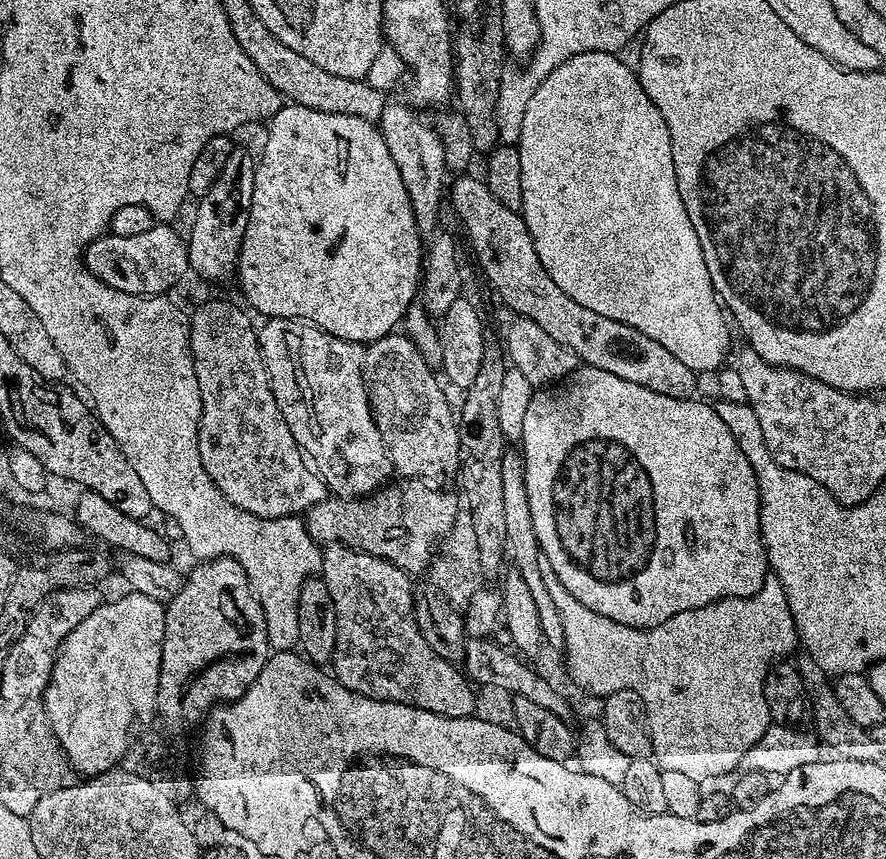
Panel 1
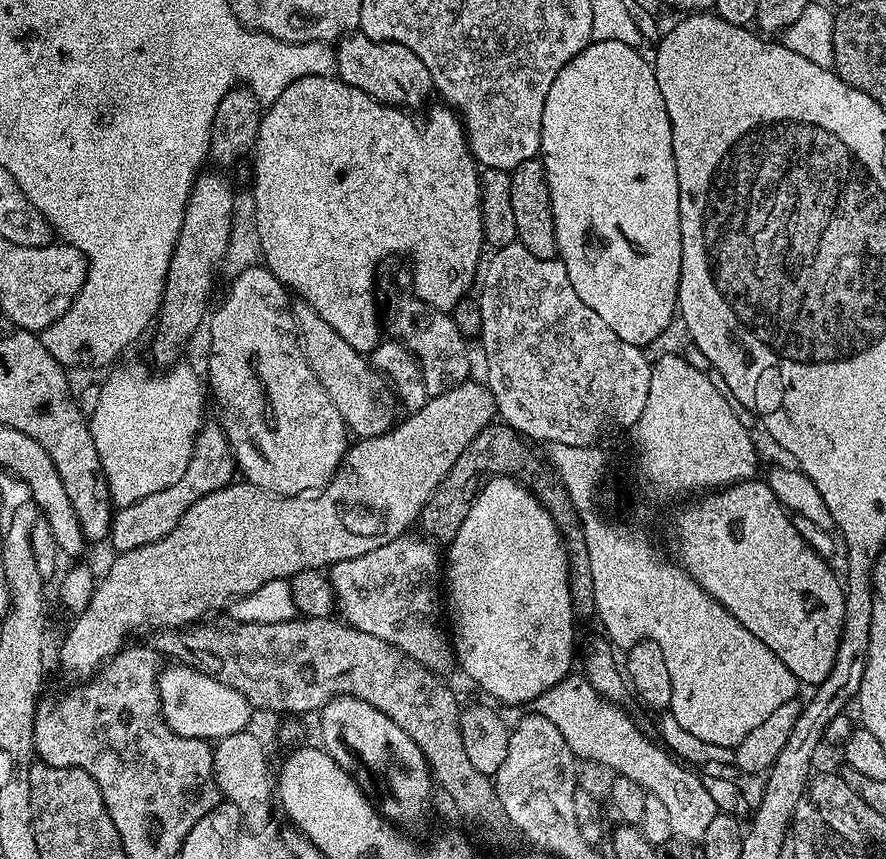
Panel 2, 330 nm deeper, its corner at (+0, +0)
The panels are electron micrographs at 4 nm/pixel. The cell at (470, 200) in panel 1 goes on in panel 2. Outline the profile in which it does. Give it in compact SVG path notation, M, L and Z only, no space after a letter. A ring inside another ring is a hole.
M359 30L341 36L335 41L334 47L336 49L335 75L342 82L362 90L378 102L405 110L416 110L412 108L420 107L423 109L429 103L428 95L433 95L434 92L430 70L426 70L422 58L418 58L414 50L398 42L382 42L374 38L366 38Z

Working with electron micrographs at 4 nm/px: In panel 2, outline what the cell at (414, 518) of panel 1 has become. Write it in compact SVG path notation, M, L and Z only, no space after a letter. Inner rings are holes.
M503 422L488 424L478 434L478 438L474 438L474 442L470 442L470 446L462 450L458 462L450 466L450 474L446 474L446 478L436 487L434 494L420 511L419 527L424 527L423 535L433 541L451 542L461 529L462 522L466 522L466 514L469 513L474 498L487 480L492 480L496 476L522 477L524 487L529 488L540 499L540 503L551 512L553 520L563 533L570 557L569 586L573 610L580 618L595 617L594 574L590 574L590 554L586 550L586 537L582 534L582 518L578 518L578 510L574 510L574 502L570 502L570 494L566 494L566 486L562 486L556 469L541 453L539 456L531 447L535 448L509 424Z

